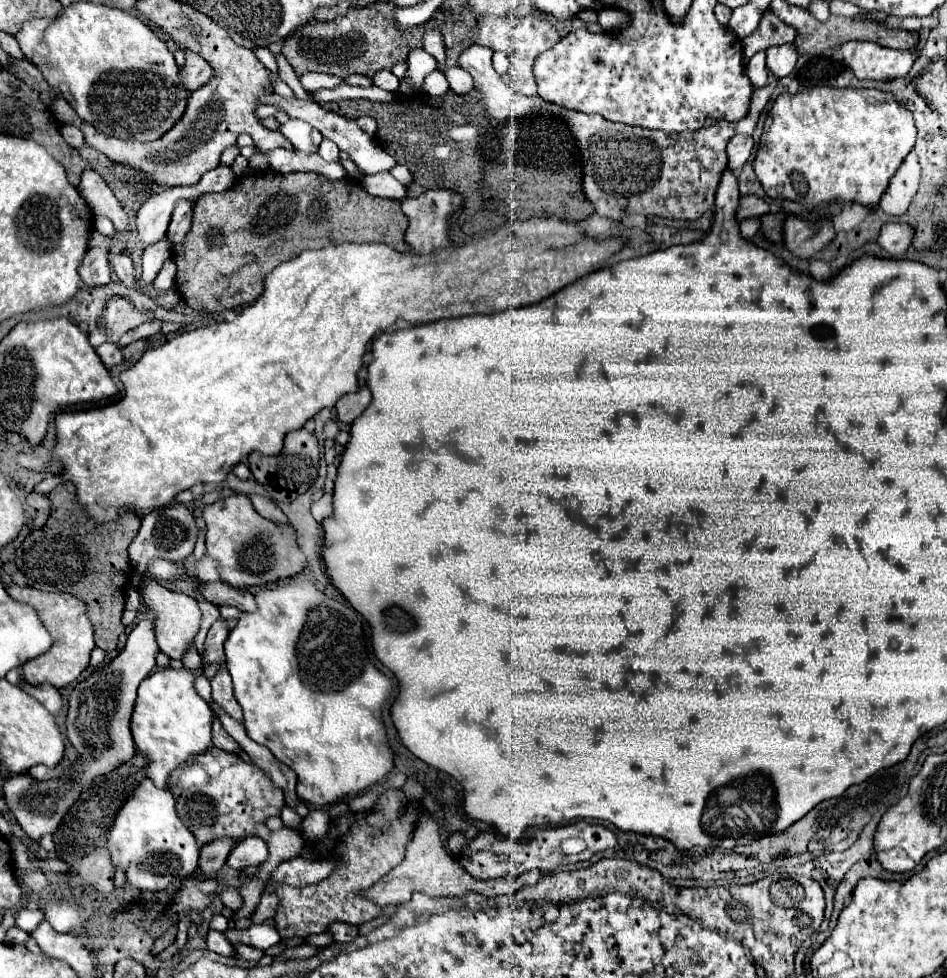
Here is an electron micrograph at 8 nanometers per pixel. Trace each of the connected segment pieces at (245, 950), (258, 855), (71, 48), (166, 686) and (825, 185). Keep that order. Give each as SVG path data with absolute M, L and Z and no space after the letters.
M238 946L236 952L238 952L240 958L254 960L254 962L258 962L264 956L264 950L258 950L258 948L252 948L252 946Z
M248 836L232 848L226 864L234 870L244 870L248 866L260 866L266 860L266 856L268 856L266 842L258 836Z
M72 2L52 20L44 18L24 22L14 38L26 60L36 64L44 74L44 80L60 92L66 102L70 102L76 114L108 136L138 142L158 140L182 118L186 110L190 90L180 82L180 68L174 62L174 54L156 32L124 10L94 2Z
M158 668L154 670L138 688L138 698L136 698L136 708L132 714L132 736L136 742L136 748L148 756L148 778L158 786L158 788L170 788L170 774L180 768L188 758L198 756L206 752L212 746L212 710L206 700L202 700L196 690L194 690L194 674L192 670L174 670L174 668Z
M814 86L796 94L784 92L774 100L752 166L772 198L790 198L806 208L834 198L874 206L914 140L912 112L894 94L876 88Z

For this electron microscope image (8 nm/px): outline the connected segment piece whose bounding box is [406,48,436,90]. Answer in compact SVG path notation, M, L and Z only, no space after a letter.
M416 48L410 50L410 54L408 54L408 72L406 74L410 76L416 90L422 86L424 76L432 70L436 70L436 60L428 52L416 50Z

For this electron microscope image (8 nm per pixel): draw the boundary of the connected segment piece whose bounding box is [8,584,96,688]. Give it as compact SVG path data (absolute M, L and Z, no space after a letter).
M16 584L8 586L8 594L18 600L18 602L26 602L30 606L36 608L36 612L40 614L44 626L48 628L48 632L54 638L54 646L52 650L48 650L46 654L28 660L22 670L24 670L24 680L28 684L44 684L50 682L56 688L64 688L70 682L74 682L84 668L90 662L90 652L96 648L94 644L94 630L92 630L92 622L88 618L88 610L84 606L84 602L76 600L72 594L64 594L64 592L42 592L36 588L20 588Z

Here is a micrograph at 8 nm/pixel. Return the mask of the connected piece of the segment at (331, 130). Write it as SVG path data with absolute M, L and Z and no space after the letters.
M270 92L270 94L266 94L266 96L260 96L260 102L262 102L262 104L272 104L272 106L280 108L280 110L286 112L290 118L298 118L298 120L304 120L304 122L312 124L324 138L330 138L332 142L336 142L336 146L338 146L340 150L348 152L350 160L356 164L356 168L358 168L364 176L378 174L378 172L388 172L388 170L392 170L392 168L398 164L396 158L392 158L392 156L386 154L382 148L378 148L378 146L374 144L374 140L372 140L366 132L362 132L362 130L356 126L356 122L352 122L352 120L348 120L348 118L344 118L344 116L340 116L340 114L326 112L326 110L320 108L316 102L308 102L308 100L300 100L300 98L288 100L288 98L284 98L284 96L280 96L280 94L274 94L274 92Z

